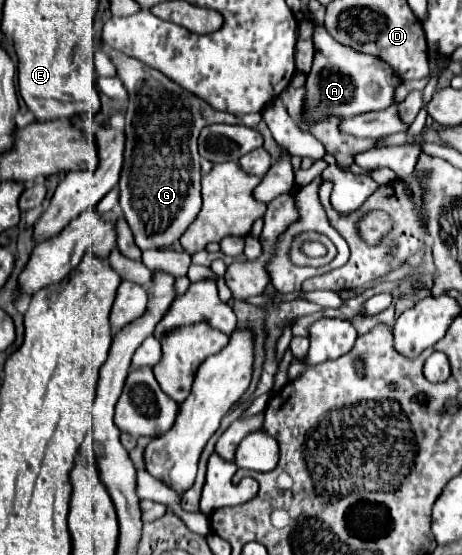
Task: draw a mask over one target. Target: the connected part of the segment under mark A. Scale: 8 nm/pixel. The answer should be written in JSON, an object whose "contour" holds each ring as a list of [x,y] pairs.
{"contour":[[[317,17],[301,21],[313,27],[315,45],[313,65],[305,81],[307,99],[303,99],[303,107],[307,107],[309,113],[307,119],[297,121],[303,131],[309,131],[307,123],[311,123],[311,119],[327,119],[327,115],[339,115],[341,119],[347,119],[369,111],[381,111],[395,103],[395,87],[401,85],[403,79],[395,75],[395,69],[391,69],[391,65],[375,59],[373,55],[363,55],[359,51],[351,51],[351,47],[343,47],[341,43],[337,43],[337,39],[331,39],[329,31],[323,27],[323,21],[319,21]]]}

